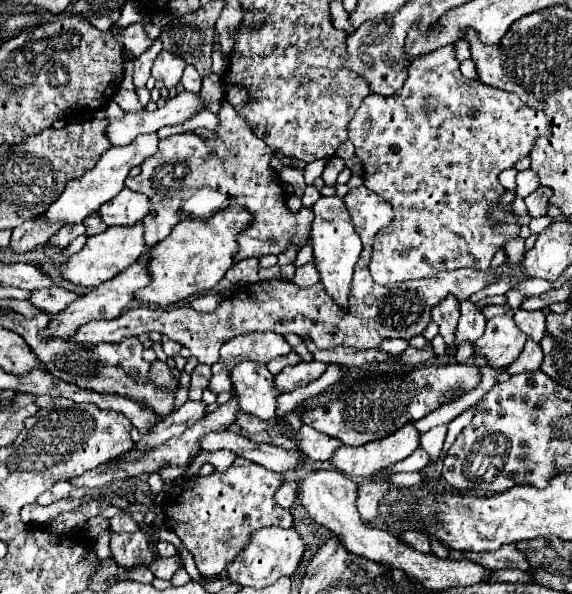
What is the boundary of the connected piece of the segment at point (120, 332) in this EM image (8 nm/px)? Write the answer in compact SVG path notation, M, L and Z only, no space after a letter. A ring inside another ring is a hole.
M366 186L352 188L344 196L344 202L350 210L352 222L360 234L362 244L364 244L362 254L360 254L358 264L356 264L356 270L354 270L354 280L352 280L350 296L348 296L348 302L350 302L348 308L338 306L332 300L332 296L326 294L326 290L320 282L310 286L310 288L300 288L288 280L268 280L268 282L256 282L256 284L244 286L244 290L228 296L210 314L196 312L192 308L168 308L168 310L164 310L164 308L138 306L138 308L126 310L116 320L90 322L90 324L78 328L78 332L70 340L78 342L78 344L98 344L98 342L120 342L128 336L142 336L142 334L150 334L150 332L160 332L160 334L166 334L170 340L186 346L192 352L192 356L196 356L198 362L202 362L202 364L214 364L218 360L220 346L226 344L228 340L232 340L234 336L250 334L250 332L268 332L268 330L278 332L282 336L286 336L286 334L308 336L318 348L334 348L338 344L354 346L354 348L376 348L382 338L410 340L414 336L420 336L432 320L430 310L440 300L444 300L448 294L454 294L454 296L458 296L458 300L462 300L462 296L472 296L474 292L478 292L490 284L496 284L500 280L508 280L510 288L518 288L524 282L524 280L520 280L520 282L514 280L516 266L512 266L512 262L506 260L500 264L500 268L488 268L486 272L462 268L446 271L443 273L445 275L438 273L433 277L426 277L424 280L412 280L410 286L378 286L368 272L368 262L370 262L372 242L374 242L376 234L392 222L392 208L382 198L378 198L374 192L370 192ZM460 278L466 280L464 288L458 288Z

